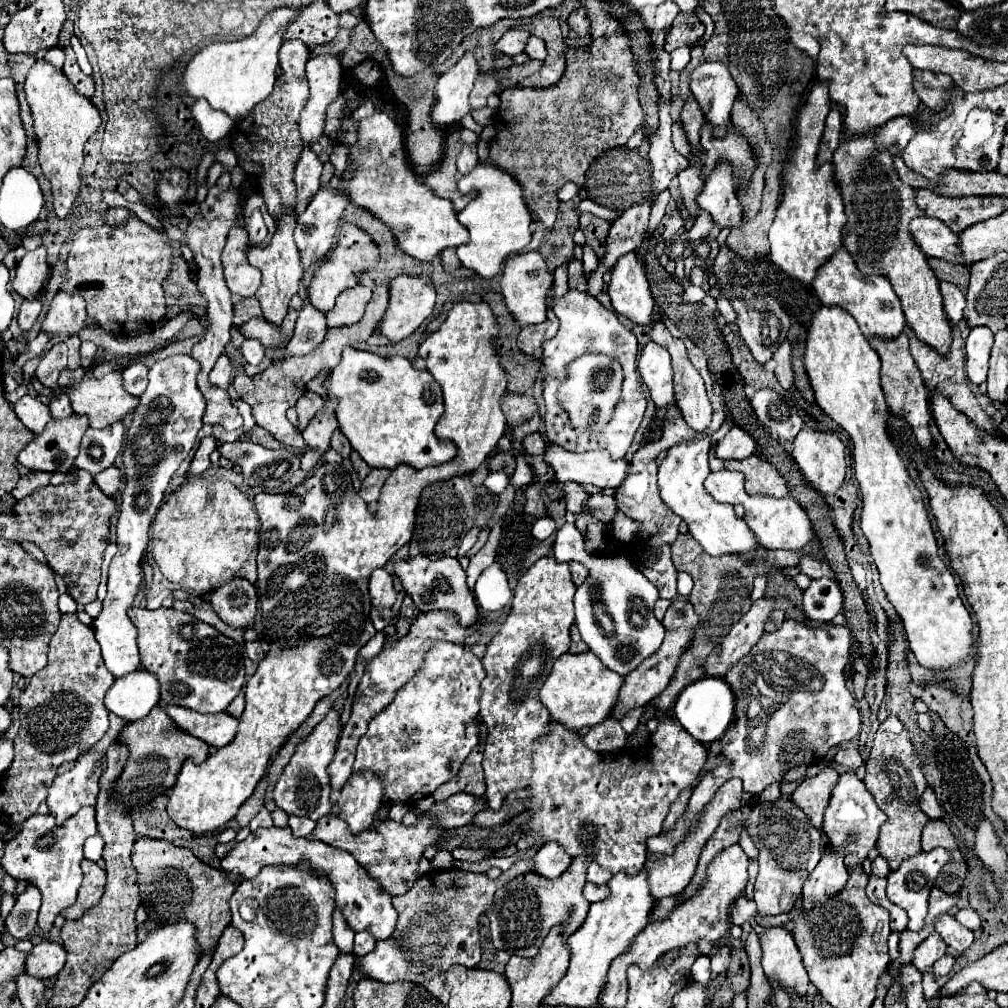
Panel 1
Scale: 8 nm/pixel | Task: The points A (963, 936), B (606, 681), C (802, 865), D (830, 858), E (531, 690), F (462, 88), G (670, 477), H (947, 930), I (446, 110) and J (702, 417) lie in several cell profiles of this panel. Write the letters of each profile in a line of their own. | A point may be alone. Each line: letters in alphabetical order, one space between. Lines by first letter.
A H
B
C
D
E
F I
G
J

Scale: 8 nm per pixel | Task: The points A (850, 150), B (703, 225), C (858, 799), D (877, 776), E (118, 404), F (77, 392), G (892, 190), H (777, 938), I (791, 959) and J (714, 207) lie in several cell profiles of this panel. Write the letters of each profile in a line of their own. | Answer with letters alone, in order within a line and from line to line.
A G
B
C
D
E F
H I
J

